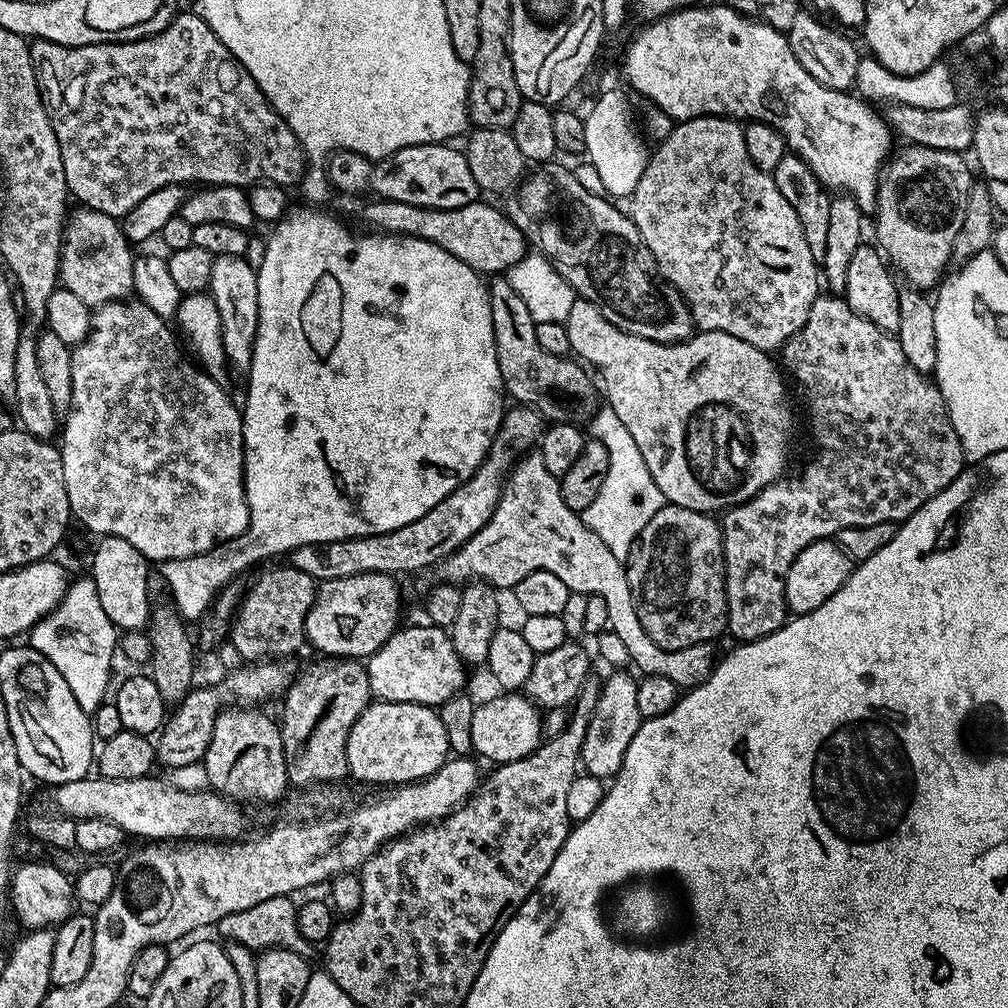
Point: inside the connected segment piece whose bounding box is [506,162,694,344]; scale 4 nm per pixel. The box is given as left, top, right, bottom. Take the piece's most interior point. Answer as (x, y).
(614, 269)

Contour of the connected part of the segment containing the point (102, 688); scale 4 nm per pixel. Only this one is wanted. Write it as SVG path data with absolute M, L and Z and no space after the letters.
M91 578L73 579L59 607L33 625L30 637L30 647L45 656L54 670L66 678L66 686L70 686L74 698L78 698L78 706L89 714L97 712L107 697L104 695L108 692L108 679L112 676L112 659L118 656L118 632L110 626L99 604L95 582Z

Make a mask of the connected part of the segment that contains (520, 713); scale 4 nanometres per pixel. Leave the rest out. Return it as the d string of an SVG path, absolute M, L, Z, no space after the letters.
M519 691L504 692L489 700L479 701L474 710L474 722L470 722L472 752L485 756L493 765L514 762L526 758L542 743L542 712L537 705Z

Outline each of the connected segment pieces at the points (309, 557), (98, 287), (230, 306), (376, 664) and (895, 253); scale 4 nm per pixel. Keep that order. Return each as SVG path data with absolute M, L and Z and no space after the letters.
M509 407L496 431L487 458L480 463L475 474L450 494L446 494L438 506L426 510L418 522L410 522L410 526L398 526L398 530L390 530L386 534L298 546L290 554L291 567L310 574L317 582L323 582L367 572L420 572L431 564L432 567L439 565L451 552L456 552L467 540L474 538L478 530L482 530L490 514L494 514L496 504L500 501L500 491L504 488L504 481L512 465L531 449L528 448L531 444L533 447L539 441L545 427L540 413L533 408Z
M80 206L77 209L66 220L64 243L60 250L59 283L81 302L86 302L90 310L112 300L127 301L134 292L134 251L121 221L93 208Z
M218 256L213 259L207 291L214 306L218 306L218 318L222 318L222 346L224 358L240 374L247 373L252 365L252 351L258 330L258 278L256 268L244 256Z
M427 622L413 628L401 627L376 653L367 657L366 667L376 700L439 706L465 691L466 665L454 650L451 635Z
M908 144L901 152L893 151L880 169L875 243L887 263L897 273L900 271L913 288L935 289L945 277L944 267L952 260L954 234L958 234L962 218L966 218L966 202L974 183L973 169L970 164L968 169L964 159L959 152Z

